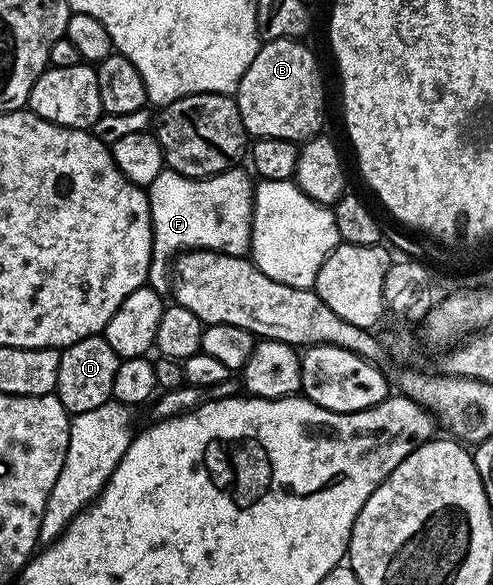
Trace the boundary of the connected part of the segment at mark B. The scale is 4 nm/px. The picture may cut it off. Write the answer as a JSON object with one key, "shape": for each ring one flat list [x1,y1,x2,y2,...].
{"shape":[[271,39,262,42,255,53,255,61,251,61,251,65,247,65,247,73,243,73,243,81,239,81,235,98,239,105,239,113,243,117,243,125,250,136,258,139,291,139,294,141,304,141,313,138,314,135,322,130,321,122,325,119,325,87,321,84,321,71,317,68,316,57,303,44,304,42,296,39]]}

